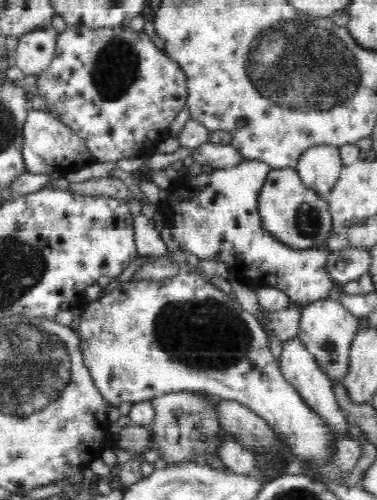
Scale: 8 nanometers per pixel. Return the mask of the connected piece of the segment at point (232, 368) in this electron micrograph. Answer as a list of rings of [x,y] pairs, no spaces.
[[[180,270],[177,275],[170,279],[161,281],[122,281],[111,292],[104,292],[103,296],[96,301],[92,301],[83,308],[83,312],[78,324],[78,334],[80,337],[80,352],[83,353],[83,361],[88,368],[90,376],[99,389],[100,394],[112,406],[118,407],[125,402],[137,403],[140,401],[154,400],[157,397],[168,395],[169,392],[190,391],[208,393],[208,395],[222,400],[236,400],[240,405],[254,412],[257,416],[267,420],[270,427],[279,437],[279,440],[286,448],[296,456],[296,460],[302,463],[308,463],[312,468],[323,467],[324,464],[330,464],[332,455],[336,453],[336,443],[339,442],[337,434],[334,434],[330,425],[324,425],[324,420],[320,419],[310,406],[306,405],[300,393],[285,379],[281,366],[278,366],[278,359],[270,354],[268,346],[267,332],[258,322],[258,319],[236,300],[234,294],[226,294],[220,288],[212,285],[202,273],[190,273],[188,270]]]

